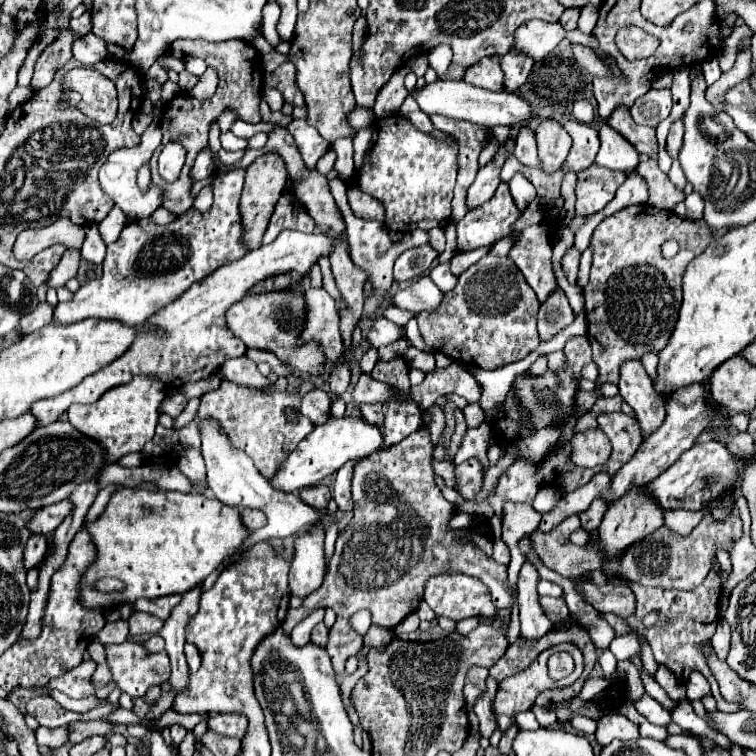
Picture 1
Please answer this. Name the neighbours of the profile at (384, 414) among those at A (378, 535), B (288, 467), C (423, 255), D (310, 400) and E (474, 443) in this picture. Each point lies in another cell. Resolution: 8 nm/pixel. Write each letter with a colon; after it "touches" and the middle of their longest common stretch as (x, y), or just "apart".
A: touches (402, 439)
B: touches (376, 425)
C: apart
D: apart
E: apart

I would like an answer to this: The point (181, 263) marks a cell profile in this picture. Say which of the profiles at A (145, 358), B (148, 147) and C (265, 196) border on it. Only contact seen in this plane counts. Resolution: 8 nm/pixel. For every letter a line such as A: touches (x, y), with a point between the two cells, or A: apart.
A: touches (194, 283)
B: touches (141, 218)
C: touches (240, 213)

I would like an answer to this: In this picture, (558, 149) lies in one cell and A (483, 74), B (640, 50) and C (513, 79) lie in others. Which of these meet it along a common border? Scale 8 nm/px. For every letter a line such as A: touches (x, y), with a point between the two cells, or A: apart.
A: apart
B: apart
C: apart

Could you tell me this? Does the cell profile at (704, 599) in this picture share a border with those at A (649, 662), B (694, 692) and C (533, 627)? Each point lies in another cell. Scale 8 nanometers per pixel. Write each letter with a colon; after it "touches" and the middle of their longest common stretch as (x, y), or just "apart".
A: touches (648, 644)
B: touches (704, 677)
C: apart

